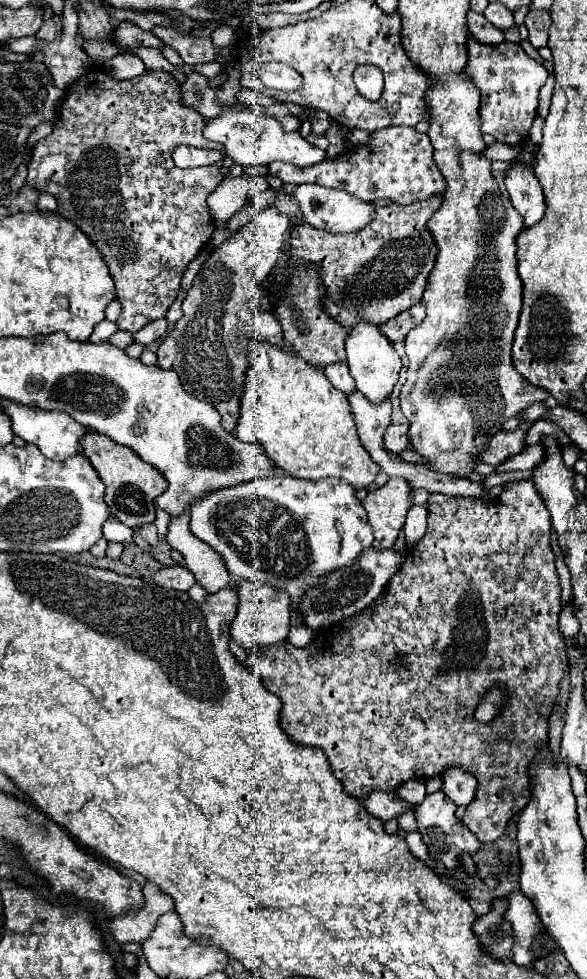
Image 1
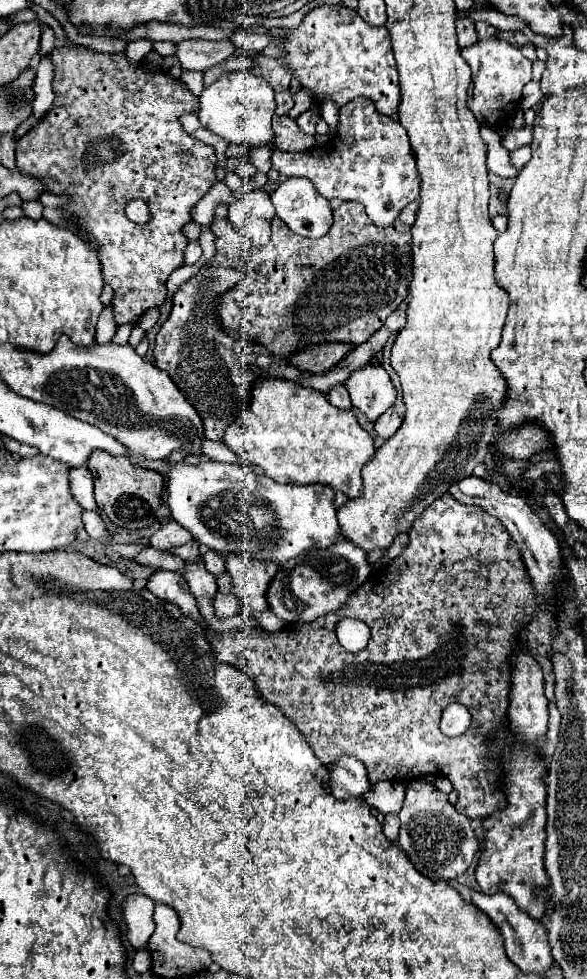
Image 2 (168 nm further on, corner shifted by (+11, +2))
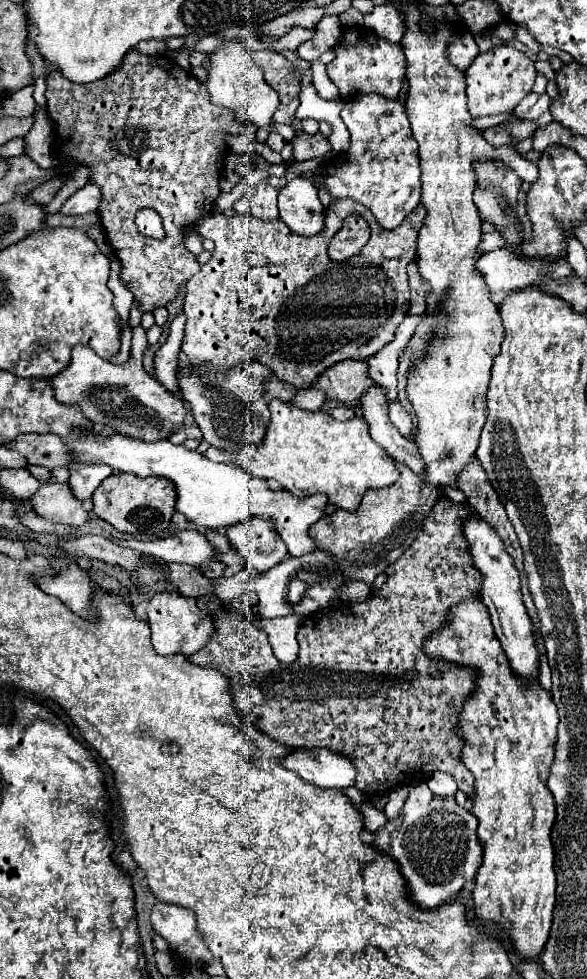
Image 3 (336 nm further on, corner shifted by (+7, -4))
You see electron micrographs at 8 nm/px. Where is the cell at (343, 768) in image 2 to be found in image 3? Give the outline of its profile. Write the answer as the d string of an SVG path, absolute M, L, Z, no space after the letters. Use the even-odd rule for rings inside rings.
M292 750L284 760L284 768L296 772L308 784L316 788L346 790L354 786L356 766L350 758L330 750Z

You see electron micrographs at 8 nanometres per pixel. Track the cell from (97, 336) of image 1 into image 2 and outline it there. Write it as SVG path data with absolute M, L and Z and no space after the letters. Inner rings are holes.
M112 306L104 308L100 318L98 318L98 326L96 326L96 342L98 344L108 344L112 342L114 334L116 334L118 324L114 322L114 314L112 314Z

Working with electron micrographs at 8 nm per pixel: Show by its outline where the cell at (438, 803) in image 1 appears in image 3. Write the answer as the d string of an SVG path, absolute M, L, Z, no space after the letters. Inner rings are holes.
M418 782L410 786L410 794L402 808L402 814L396 820L388 820L376 832L374 846L392 856L400 864L400 872L406 876L406 882L410 886L410 898L414 898L420 908L434 908L454 898L462 890L462 886L474 878L476 870L480 868L478 864L482 860L482 844L476 836L476 824L478 824L476 816L470 810L458 806L454 796L438 798L430 792L426 782Z

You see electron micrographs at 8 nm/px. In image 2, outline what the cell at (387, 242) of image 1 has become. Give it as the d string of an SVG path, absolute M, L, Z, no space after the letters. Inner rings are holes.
M342 202L340 208L334 210L332 228L328 230L328 234L318 239L298 236L280 218L274 218L270 244L252 252L250 242L246 242L246 236L240 234L240 230L234 230L234 226L230 226L226 218L214 218L210 230L216 236L216 254L208 260L208 266L238 266L240 270L244 270L244 280L230 288L230 292L226 292L222 300L218 300L218 324L230 336L240 338L244 334L246 338L266 346L280 358L288 358L288 354L328 342L360 346L384 326L386 318L408 294L412 282L410 228L416 220L416 210L418 202L410 202L390 226L378 228L366 216L364 206L360 206L358 202Z

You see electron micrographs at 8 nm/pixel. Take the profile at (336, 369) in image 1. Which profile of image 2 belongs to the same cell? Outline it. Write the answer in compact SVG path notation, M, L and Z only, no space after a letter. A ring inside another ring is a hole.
M342 384L334 386L334 388L328 392L328 400L330 400L332 406L336 406L336 408L340 408L340 410L350 410L350 408L352 408L348 390L346 390L346 386L342 386Z

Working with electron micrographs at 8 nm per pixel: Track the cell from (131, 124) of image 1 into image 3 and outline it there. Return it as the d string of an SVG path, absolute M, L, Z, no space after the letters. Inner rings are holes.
M132 50L124 56L122 64L102 80L76 84L60 70L52 70L46 82L46 102L48 116L54 122L56 156L62 162L90 168L90 182L102 192L102 202L98 206L100 224L122 264L120 280L134 294L140 312L154 312L160 306L168 306L176 298L180 286L200 270L196 254L184 246L182 232L214 210L214 200L221 193L222 160L228 152L224 136L254 134L256 128L238 128L230 112L210 104L206 86L198 84L194 76L166 56L146 56ZM140 208L154 208L162 216L166 238L148 240L138 234L134 216Z

